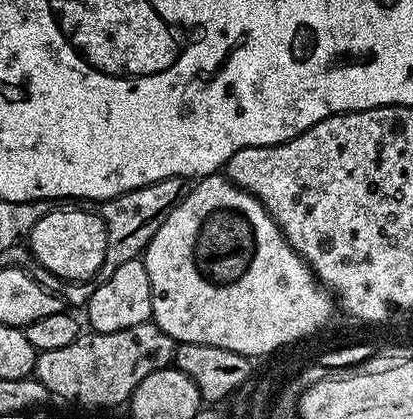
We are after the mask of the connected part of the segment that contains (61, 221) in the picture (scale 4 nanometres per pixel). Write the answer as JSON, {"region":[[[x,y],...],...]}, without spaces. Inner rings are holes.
{"region":[[[51,209],[44,217],[30,229],[26,238],[27,247],[35,257],[35,263],[44,267],[44,269],[58,275],[64,282],[88,282],[96,275],[100,267],[103,266],[104,256],[107,255],[107,230],[106,223],[99,213],[88,212],[86,210],[58,210]]]}

